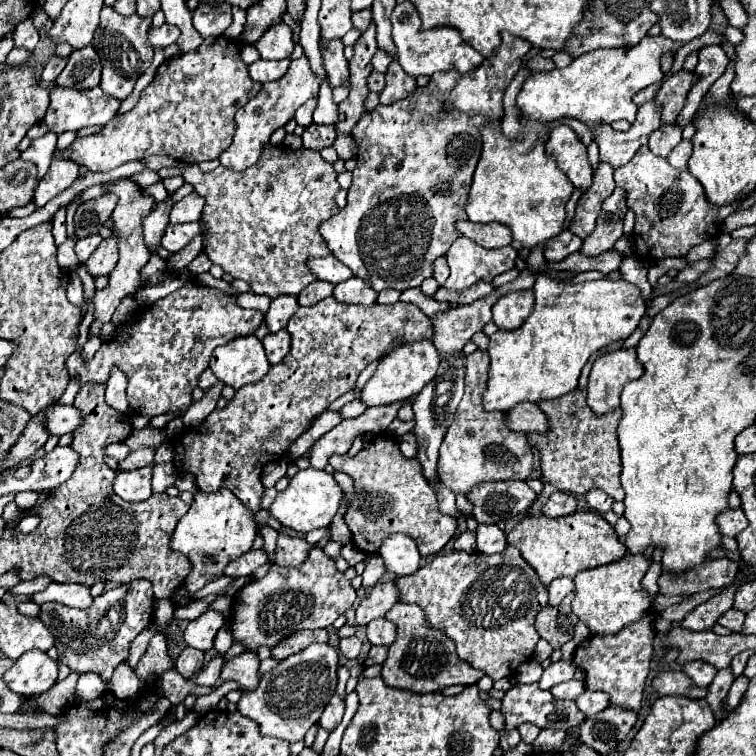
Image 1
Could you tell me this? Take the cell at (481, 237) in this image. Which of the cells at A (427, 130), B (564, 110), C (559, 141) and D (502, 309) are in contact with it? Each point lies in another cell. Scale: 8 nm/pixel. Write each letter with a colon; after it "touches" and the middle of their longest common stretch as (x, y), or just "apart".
A: touches (456, 228)
B: touches (492, 222)
C: apart
D: apart

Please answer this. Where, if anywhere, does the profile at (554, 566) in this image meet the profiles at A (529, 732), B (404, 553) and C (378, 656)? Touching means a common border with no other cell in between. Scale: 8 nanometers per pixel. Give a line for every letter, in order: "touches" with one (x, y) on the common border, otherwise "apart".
A: apart
B: apart
C: apart

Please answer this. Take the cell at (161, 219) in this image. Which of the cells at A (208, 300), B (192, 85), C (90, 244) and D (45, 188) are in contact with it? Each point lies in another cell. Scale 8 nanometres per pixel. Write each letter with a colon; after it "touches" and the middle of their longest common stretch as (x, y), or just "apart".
A: apart
B: apart
C: apart
D: apart

